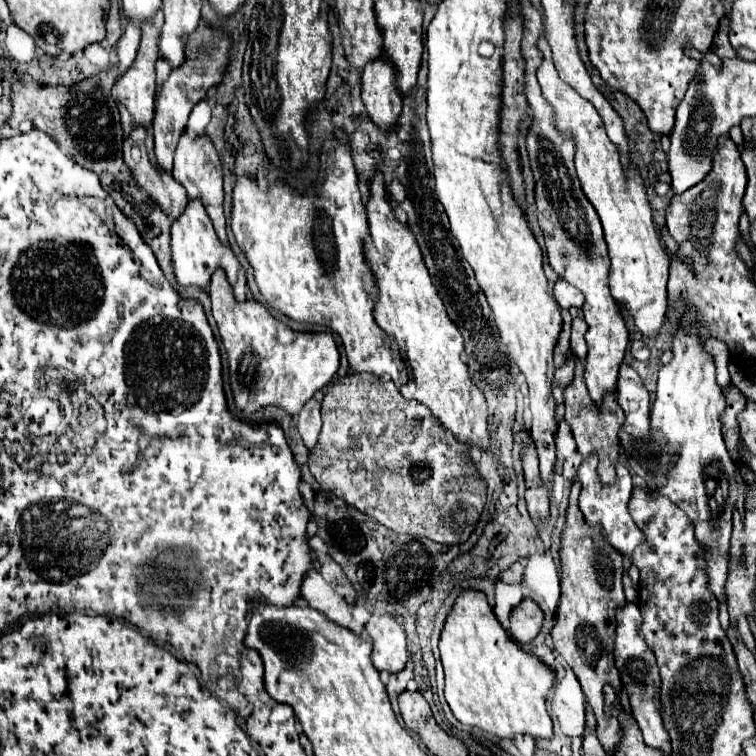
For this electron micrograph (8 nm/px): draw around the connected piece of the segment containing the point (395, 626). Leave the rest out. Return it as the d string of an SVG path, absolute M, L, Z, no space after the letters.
M373 614L365 624L361 636L373 646L373 666L383 672L401 672L407 662L405 630L391 614Z

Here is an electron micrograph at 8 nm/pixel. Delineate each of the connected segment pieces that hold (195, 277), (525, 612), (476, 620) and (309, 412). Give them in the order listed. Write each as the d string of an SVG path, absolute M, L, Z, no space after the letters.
M189 200L187 210L181 214L179 222L171 224L171 266L175 272L177 282L183 288L195 286L195 288L207 288L209 280L215 270L223 270L227 274L227 280L235 292L237 302L247 300L247 282L245 282L245 272L237 258L233 256L231 248L223 246L213 230L213 224L199 200Z
M525 598L517 608L513 608L509 620L511 620L509 630L511 630L513 638L519 644L529 644L529 642L533 642L537 638L537 634L541 630L543 612L533 600Z
M465 590L449 618L445 620L445 628L439 640L441 662L445 668L445 700L453 712L453 716L465 726L477 726L493 736L513 740L515 736L533 736L551 738L553 722L547 712L547 696L555 684L555 674L535 656L523 652L513 640L509 640L507 632L497 622L491 606L485 600L485 594L475 590Z
M313 398L311 402L307 402L307 406L303 406L303 410L299 412L299 420L297 420L297 430L303 438L303 444L307 446L307 450L313 450L319 434L321 434L321 416L319 416L319 408L321 404Z

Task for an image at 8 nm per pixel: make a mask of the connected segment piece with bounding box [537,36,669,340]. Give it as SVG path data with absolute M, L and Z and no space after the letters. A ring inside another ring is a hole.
M545 36L539 38L539 50L543 54L543 62L537 70L537 80L543 90L545 100L553 106L555 126L559 132L571 132L575 142L575 168L581 180L581 188L593 208L597 210L603 230L605 242L609 246L611 272L609 286L611 296L619 302L623 312L633 320L639 332L645 338L657 338L661 326L665 322L667 312L667 278L669 278L669 256L657 236L653 224L653 212L647 200L645 182L641 176L641 166L633 162L633 152L629 152L627 174L619 158L617 146L607 138L601 116L595 106L581 98L571 86L567 86L553 64L551 48Z

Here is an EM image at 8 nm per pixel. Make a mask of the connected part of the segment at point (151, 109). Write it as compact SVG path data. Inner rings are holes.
M149 22L147 26L141 26L141 44L139 44L139 52L137 52L137 58L133 62L133 66L115 82L113 86L113 98L117 102L117 108L119 108L119 114L121 114L121 126L123 126L123 136L129 138L129 134L143 126L143 128L149 128L151 122L153 122L153 116L155 116L155 90L157 90L157 84L155 84L155 60L157 60L157 48L159 44L159 30Z

